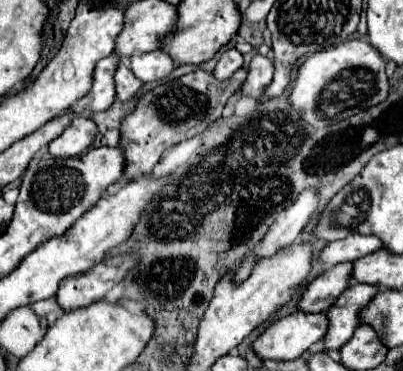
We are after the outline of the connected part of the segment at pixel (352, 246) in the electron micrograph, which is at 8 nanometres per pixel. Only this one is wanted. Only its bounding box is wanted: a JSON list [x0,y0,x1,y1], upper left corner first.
[318,235,380,267]

